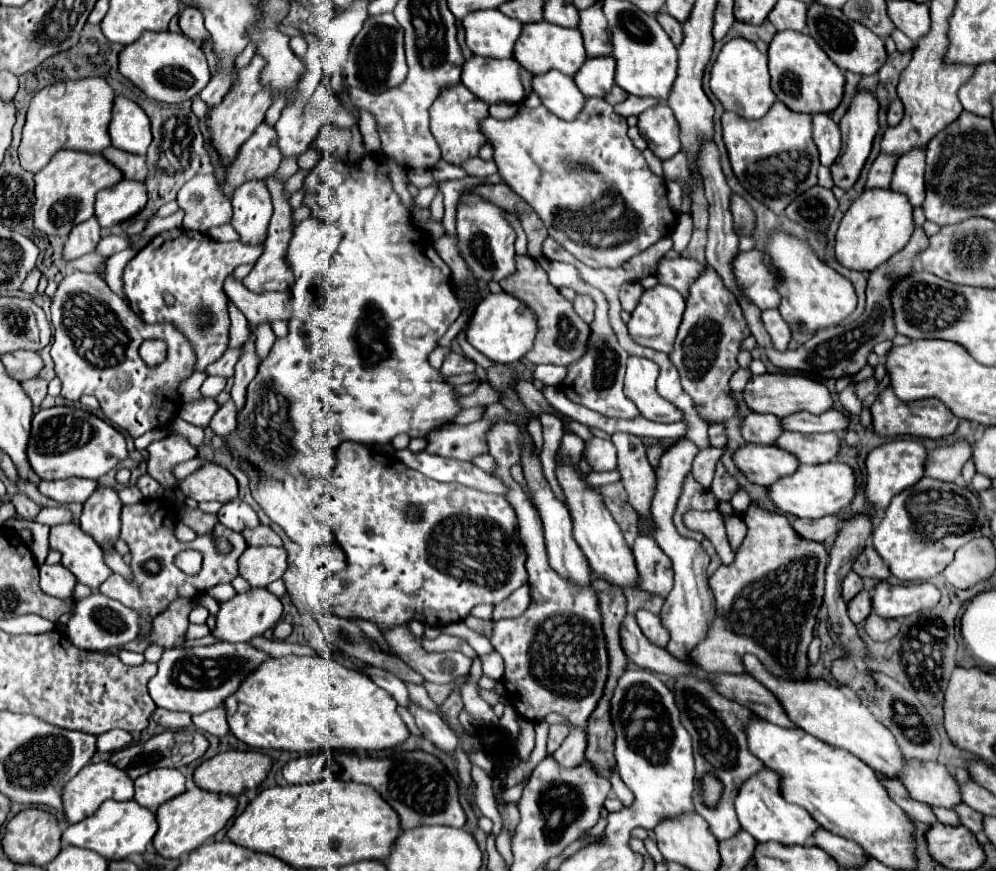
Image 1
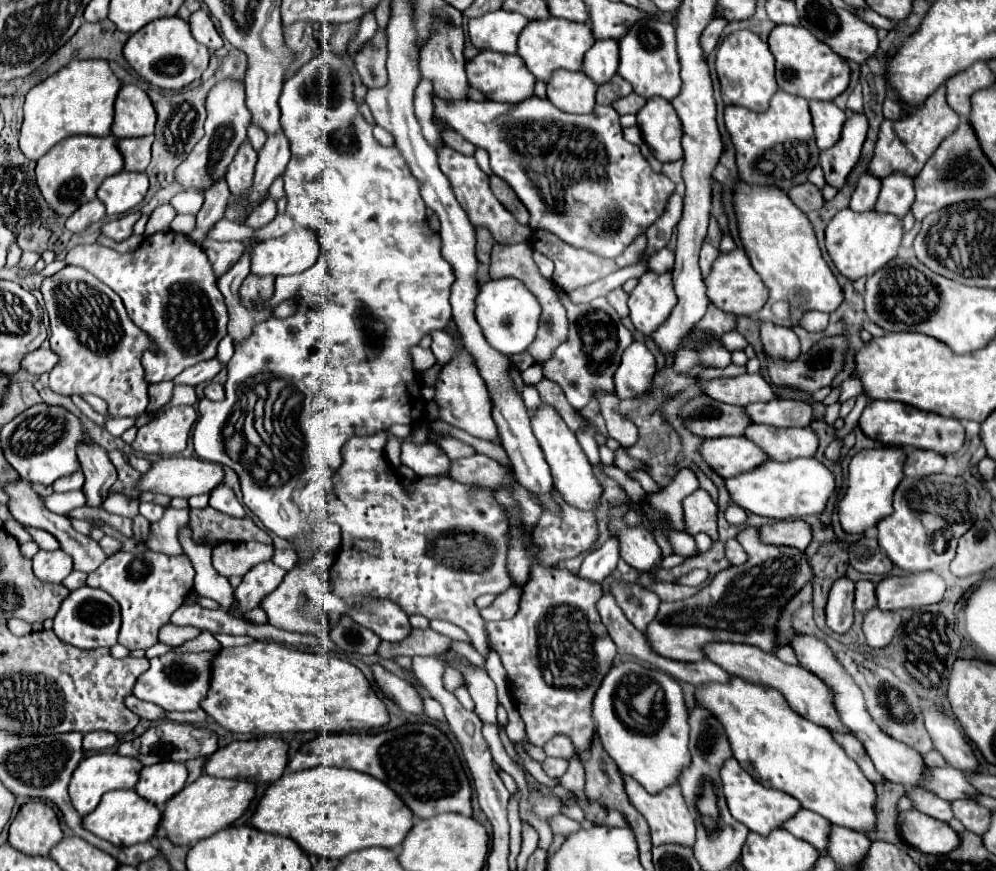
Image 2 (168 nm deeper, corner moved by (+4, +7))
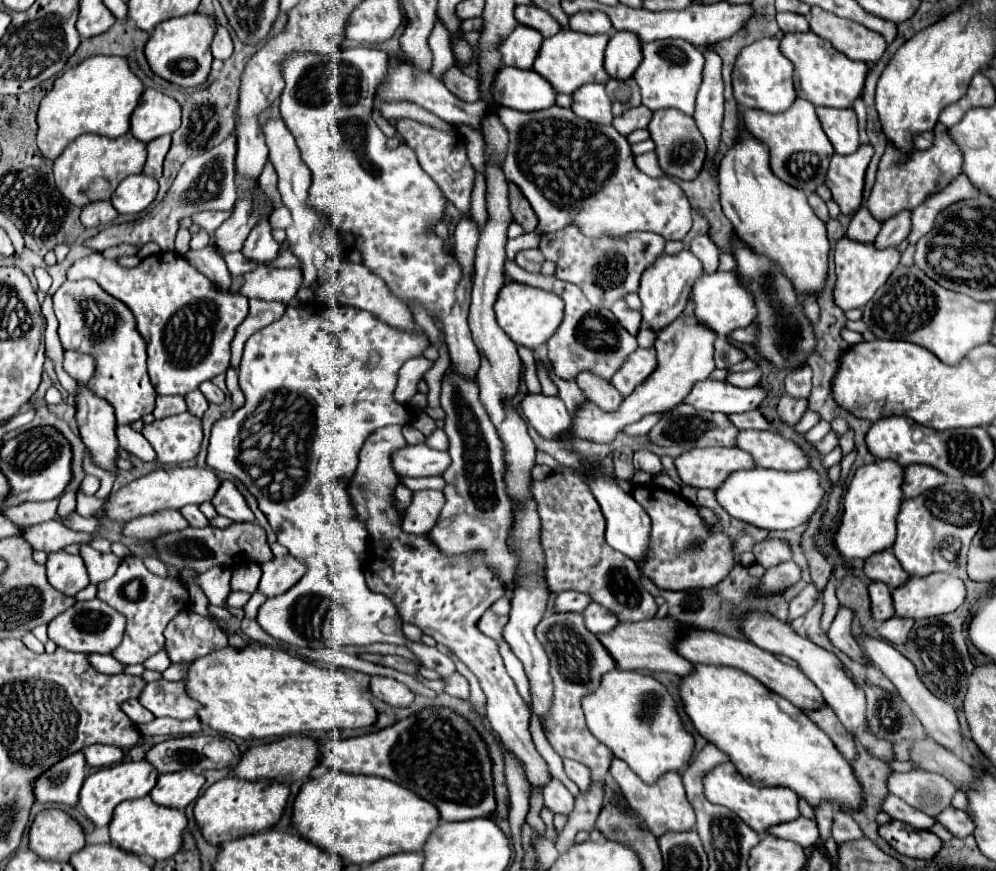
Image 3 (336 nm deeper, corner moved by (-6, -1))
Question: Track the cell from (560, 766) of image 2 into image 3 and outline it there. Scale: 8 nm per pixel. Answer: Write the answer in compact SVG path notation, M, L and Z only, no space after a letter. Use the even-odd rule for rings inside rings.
M553 778L545 786L545 790L543 790L543 806L547 810L551 810L553 814L569 816L573 812L573 804L575 804L575 800L573 800L571 792L557 778Z

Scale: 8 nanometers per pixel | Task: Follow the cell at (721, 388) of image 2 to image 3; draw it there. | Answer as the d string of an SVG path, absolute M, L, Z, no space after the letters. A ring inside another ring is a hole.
M707 378L707 380L695 382L691 392L685 396L683 404L693 406L695 410L733 414L733 412L755 410L765 400L765 396L767 392L759 386L743 390L727 382L717 382Z

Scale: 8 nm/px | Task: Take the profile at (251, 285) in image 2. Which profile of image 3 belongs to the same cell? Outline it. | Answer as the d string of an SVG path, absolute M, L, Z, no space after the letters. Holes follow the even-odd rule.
M249 300L249 316L237 328L237 334L231 342L231 366L237 370L243 354L243 344L253 336L257 330L269 326L273 320L281 318L285 312L285 304L281 302L265 302L265 300Z

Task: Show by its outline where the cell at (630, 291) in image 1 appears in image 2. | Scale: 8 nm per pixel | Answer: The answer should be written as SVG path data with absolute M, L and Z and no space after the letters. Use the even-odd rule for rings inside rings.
M615 288L615 290L611 290L611 292L607 294L609 304L619 312L619 316L627 316L627 314L629 314L627 298L629 298L629 294L627 294L623 288Z

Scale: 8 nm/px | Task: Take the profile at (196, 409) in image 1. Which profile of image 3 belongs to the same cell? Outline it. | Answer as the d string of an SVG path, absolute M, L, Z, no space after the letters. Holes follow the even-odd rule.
M187 412L145 424L141 434L151 446L155 446L157 460L163 464L193 460L199 454L203 438L201 420Z

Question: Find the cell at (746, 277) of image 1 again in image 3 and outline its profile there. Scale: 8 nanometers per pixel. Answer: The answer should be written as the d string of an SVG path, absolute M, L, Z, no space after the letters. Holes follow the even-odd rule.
M715 272L715 274L701 276L693 284L691 300L695 304L693 308L695 320L703 322L703 326L713 330L717 336L729 336L733 330L749 326L757 316L753 296L739 284L739 278L735 272Z

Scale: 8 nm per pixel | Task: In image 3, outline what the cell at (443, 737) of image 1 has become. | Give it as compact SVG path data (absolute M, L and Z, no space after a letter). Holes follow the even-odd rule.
M371 676L369 690L375 698L387 702L389 706L409 706L413 702L413 692L395 678Z

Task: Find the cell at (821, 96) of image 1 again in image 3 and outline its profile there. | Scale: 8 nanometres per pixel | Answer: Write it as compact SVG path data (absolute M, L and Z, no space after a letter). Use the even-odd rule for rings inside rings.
M813 32L805 34L785 34L781 40L781 52L795 66L795 90L799 98L809 100L813 106L829 108L851 108L855 98L861 96L867 64L849 60L845 54L833 48L831 42L819 38Z

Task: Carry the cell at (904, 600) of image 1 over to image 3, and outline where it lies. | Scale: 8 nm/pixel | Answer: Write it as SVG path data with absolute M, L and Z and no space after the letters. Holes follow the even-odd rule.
M933 572L929 576L911 576L905 586L895 588L891 594L893 594L897 616L913 618L913 620L951 614L965 602L963 580L953 574L947 574L947 572Z

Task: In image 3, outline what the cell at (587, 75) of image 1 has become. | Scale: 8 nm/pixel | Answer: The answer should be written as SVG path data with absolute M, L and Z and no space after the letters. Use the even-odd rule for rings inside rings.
M621 30L621 34L615 32L605 50L605 70L609 72L609 76L625 80L637 70L639 64L641 42L637 42L633 34L625 34L625 30Z

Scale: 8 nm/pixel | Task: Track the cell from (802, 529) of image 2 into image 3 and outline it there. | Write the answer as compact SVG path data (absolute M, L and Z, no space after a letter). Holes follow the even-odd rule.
M765 540L753 548L755 554L755 564L761 564L763 568L773 568L777 564L783 564L791 560L791 550L789 544L783 540Z

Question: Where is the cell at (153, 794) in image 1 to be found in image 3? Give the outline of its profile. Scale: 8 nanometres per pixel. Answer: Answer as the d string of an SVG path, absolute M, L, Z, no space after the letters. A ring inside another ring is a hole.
M189 770L163 774L159 776L155 788L151 790L151 798L155 804L183 810L199 796L199 790L203 784L205 784L205 778Z

